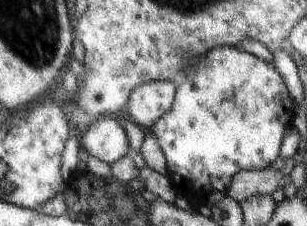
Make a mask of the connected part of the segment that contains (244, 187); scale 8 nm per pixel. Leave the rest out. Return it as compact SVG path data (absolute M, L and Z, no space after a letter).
M272 168L264 170L243 170L232 177L226 196L234 199L238 204L247 201L248 197L256 195L272 196L275 189L285 187L291 183L291 177L284 175L281 170Z

